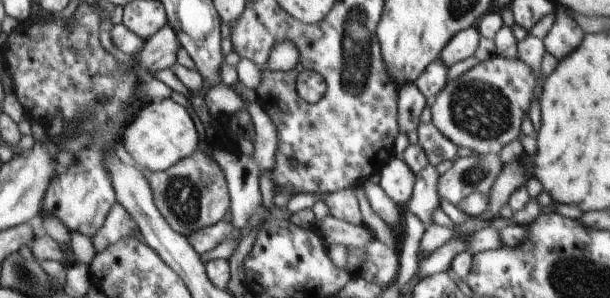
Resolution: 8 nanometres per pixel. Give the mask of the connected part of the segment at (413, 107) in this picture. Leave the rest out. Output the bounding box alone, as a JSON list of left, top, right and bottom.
[399,84,427,134]

